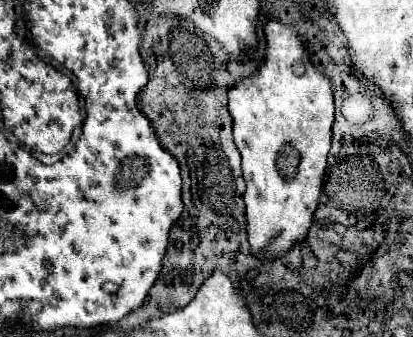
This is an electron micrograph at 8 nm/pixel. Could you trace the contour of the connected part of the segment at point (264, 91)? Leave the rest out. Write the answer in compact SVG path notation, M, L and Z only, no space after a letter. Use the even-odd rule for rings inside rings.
M268 20L264 24L264 38L266 58L258 72L248 78L240 78L228 88L228 110L234 118L234 144L242 154L250 248L252 254L264 252L268 258L276 258L278 254L284 254L284 250L288 250L292 242L304 238L304 234L308 234L308 226L312 224L312 214L322 190L326 156L332 142L334 96L332 82L310 62L304 40L296 34L292 26L278 20Z

